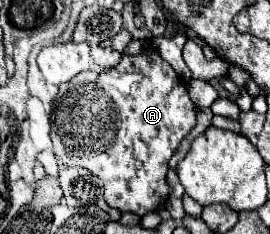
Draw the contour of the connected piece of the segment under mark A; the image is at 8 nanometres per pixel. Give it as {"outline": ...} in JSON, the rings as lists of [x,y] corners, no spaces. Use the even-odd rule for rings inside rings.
{"outline":[[[144,49],[138,55],[124,53],[120,63],[108,73],[84,71],[68,83],[60,85],[60,91],[52,103],[50,125],[56,159],[66,167],[84,167],[92,175],[100,177],[104,183],[104,199],[110,207],[142,217],[160,209],[160,205],[168,201],[168,161],[176,153],[180,141],[194,129],[196,105],[190,99],[182,77],[158,55],[158,51]],[[102,97],[112,97],[108,99],[112,105],[102,105]],[[92,105],[98,105],[98,115],[92,114]]]}

